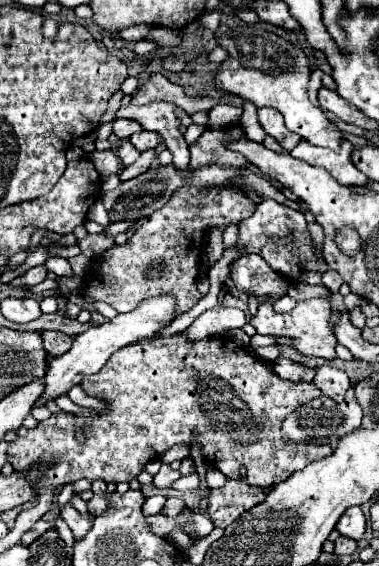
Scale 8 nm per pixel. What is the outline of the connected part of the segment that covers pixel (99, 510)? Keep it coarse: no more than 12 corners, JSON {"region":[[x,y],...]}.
{"region":[[107,488],[103,496],[93,496],[87,506],[93,516],[107,510],[109,496],[115,488]]}

